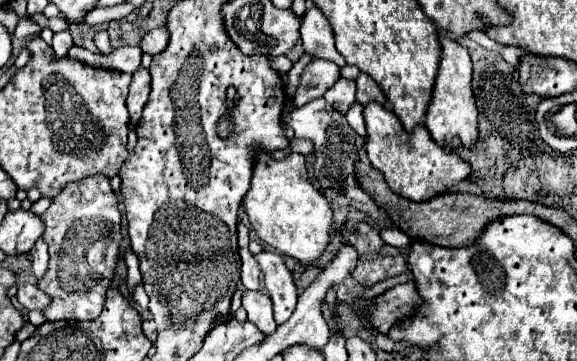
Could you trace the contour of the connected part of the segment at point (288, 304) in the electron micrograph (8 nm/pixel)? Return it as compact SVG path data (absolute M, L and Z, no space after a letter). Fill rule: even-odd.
M263 251L255 259L261 265L265 285L269 289L269 297L273 301L275 323L281 325L291 317L295 303L297 303L297 289L293 283L293 273L285 267L283 257L279 257L279 253Z

